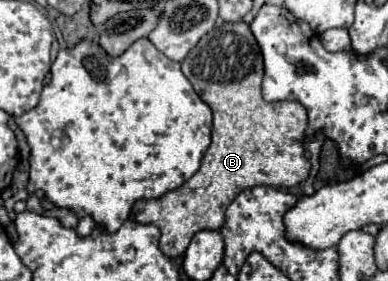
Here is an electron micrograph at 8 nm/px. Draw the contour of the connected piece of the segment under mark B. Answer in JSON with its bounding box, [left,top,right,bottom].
[133,24,311,258]

